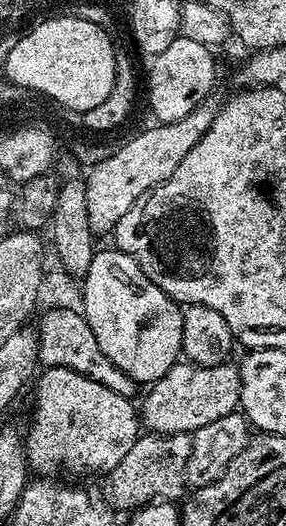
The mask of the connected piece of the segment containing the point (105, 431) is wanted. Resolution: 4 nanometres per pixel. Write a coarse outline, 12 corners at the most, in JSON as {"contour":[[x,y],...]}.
{"contour":[[71,368],[42,369],[24,435],[53,476],[105,476],[139,437],[130,399]]}

